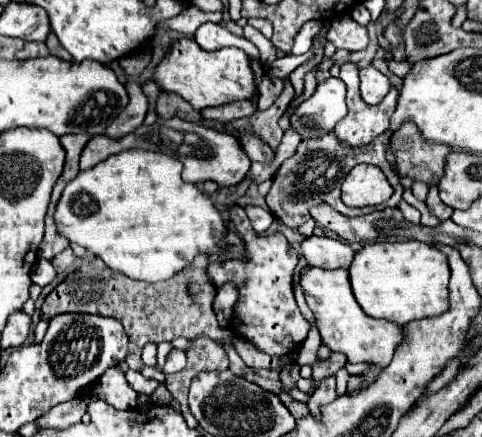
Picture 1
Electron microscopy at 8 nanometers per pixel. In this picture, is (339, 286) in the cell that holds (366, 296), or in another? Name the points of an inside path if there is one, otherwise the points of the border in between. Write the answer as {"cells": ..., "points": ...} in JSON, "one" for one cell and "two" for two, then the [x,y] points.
{"cells":"two","points":[[348,269],[351,289],[361,309],[371,317],[386,319],[402,326]]}

